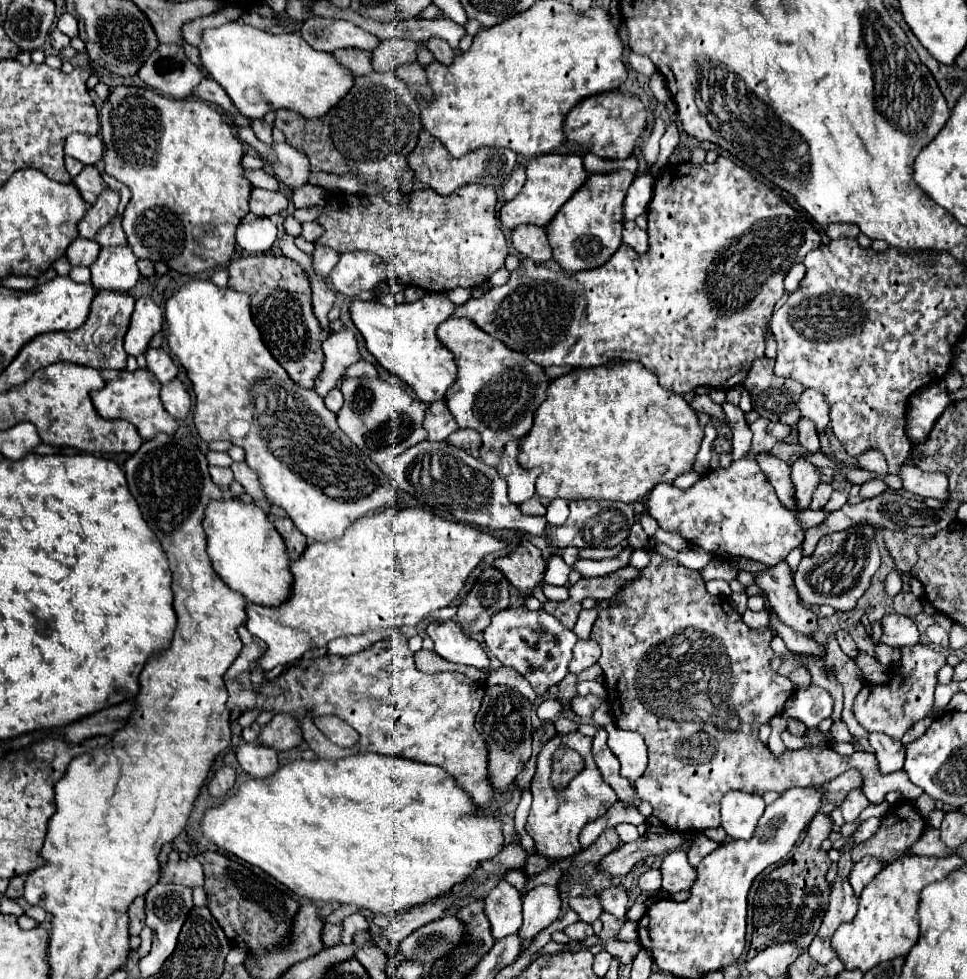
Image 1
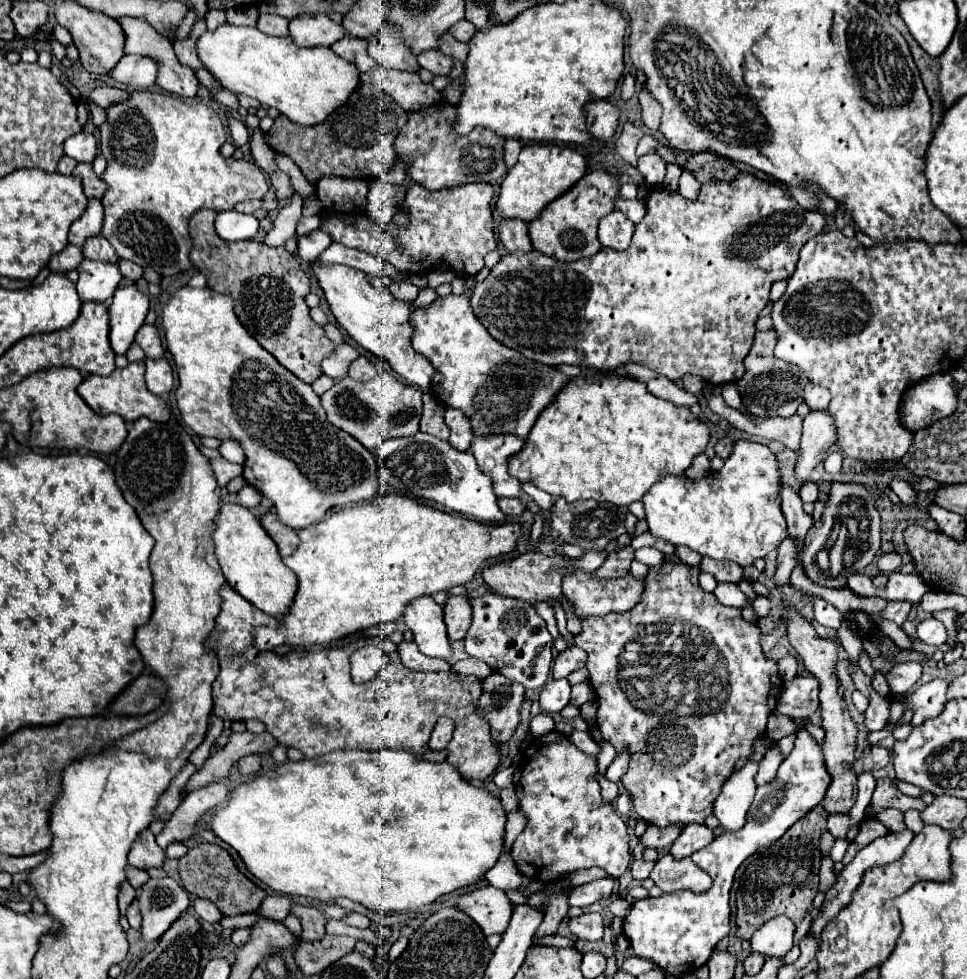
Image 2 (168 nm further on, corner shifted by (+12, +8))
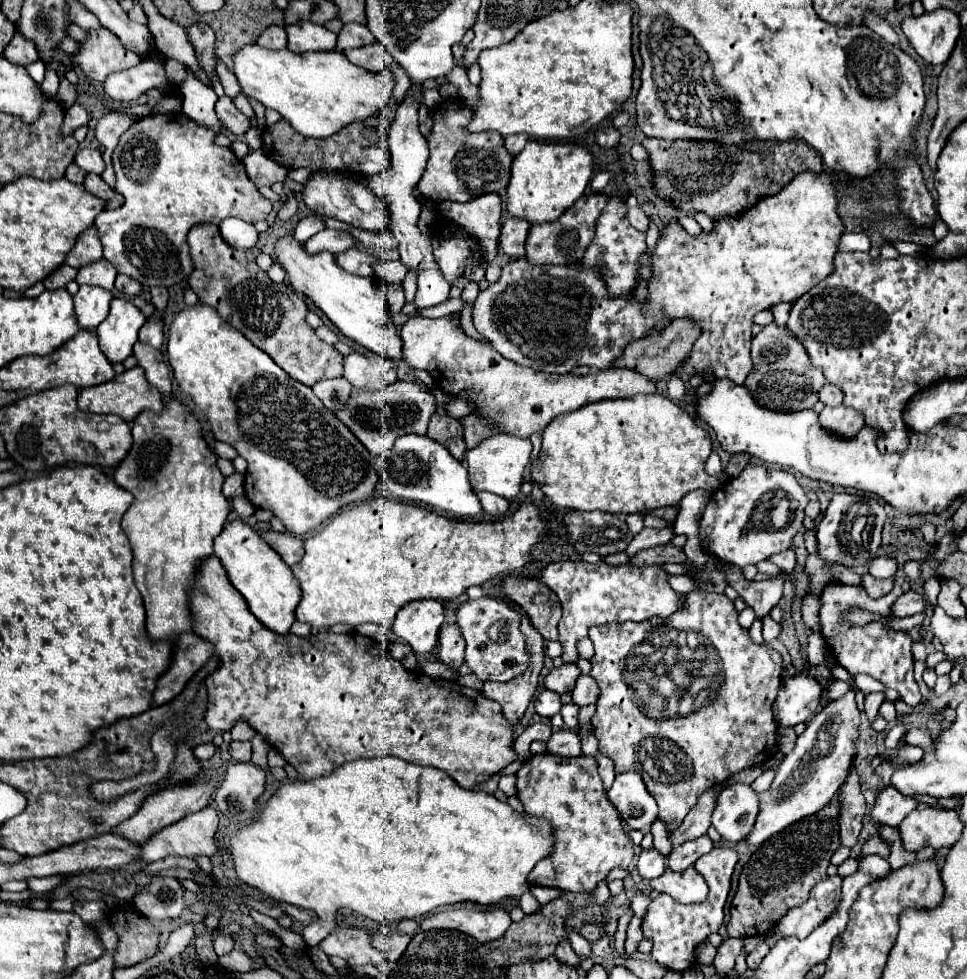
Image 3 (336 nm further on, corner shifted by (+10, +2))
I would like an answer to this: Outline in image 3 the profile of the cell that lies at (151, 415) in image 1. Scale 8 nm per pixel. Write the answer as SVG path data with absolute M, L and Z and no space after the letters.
M136 365L134 369L116 375L112 381L106 381L106 383L90 387L90 389L80 389L78 407L80 407L80 411L86 411L86 413L114 413L126 421L132 421L144 409L152 409L156 413L162 411L162 395L156 387L152 387L146 381L144 369Z

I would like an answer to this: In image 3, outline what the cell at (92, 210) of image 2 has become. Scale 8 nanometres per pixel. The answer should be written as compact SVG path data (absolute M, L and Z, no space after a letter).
M92 225L90 229L86 229L78 237L74 249L66 257L66 263L70 267L78 269L78 267L84 267L88 263L96 263L100 259L102 259L102 247L100 247L100 241L96 239L96 231L94 231L94 225Z

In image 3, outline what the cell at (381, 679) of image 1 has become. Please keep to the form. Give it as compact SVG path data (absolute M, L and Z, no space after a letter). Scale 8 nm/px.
M216 555L202 559L190 593L188 607L192 609L194 633L214 643L214 657L220 659L220 667L206 679L208 709L204 721L210 729L230 731L238 717L246 719L298 771L300 781L324 777L346 761L392 755L408 763L442 769L460 787L474 789L518 759L514 751L514 727L496 701L456 681L410 673L400 661L390 657L384 645L358 633L336 635L332 631L320 631L304 639L292 633L278 635L266 631L252 617L244 597L228 581Z

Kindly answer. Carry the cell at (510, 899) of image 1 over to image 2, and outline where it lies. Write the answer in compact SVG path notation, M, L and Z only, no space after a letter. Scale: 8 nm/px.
M492 885L462 895L458 907L480 925L484 935L504 933L512 917L512 901L502 889Z

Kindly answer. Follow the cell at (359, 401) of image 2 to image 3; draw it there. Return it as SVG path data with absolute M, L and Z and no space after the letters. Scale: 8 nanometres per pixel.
M396 381L392 385L386 385L378 391L358 391L348 399L346 407L338 411L338 419L348 425L348 429L360 439L360 443L374 455L384 455L384 451L390 451L394 441L402 435L416 433L424 435L428 421L432 417L432 411L436 411L434 397L428 389L424 389L416 381Z

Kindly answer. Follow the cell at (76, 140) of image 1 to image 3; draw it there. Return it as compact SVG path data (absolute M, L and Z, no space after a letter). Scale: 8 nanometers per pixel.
M82 149L82 151L78 151L76 165L82 167L84 171L96 173L96 175L102 175L102 171L106 167L106 163L102 159L102 153L98 149Z

